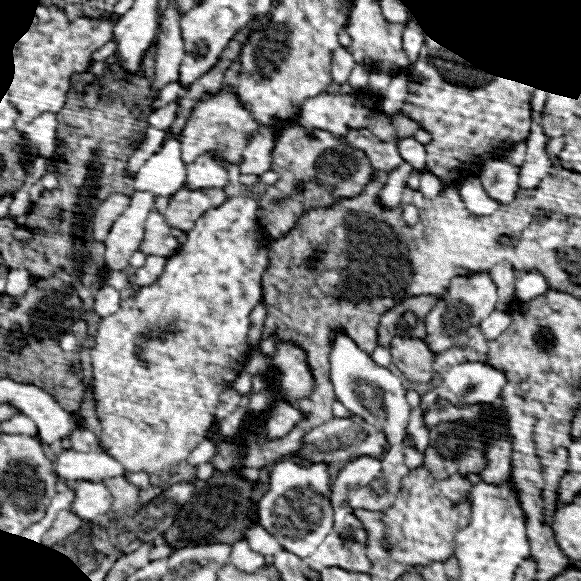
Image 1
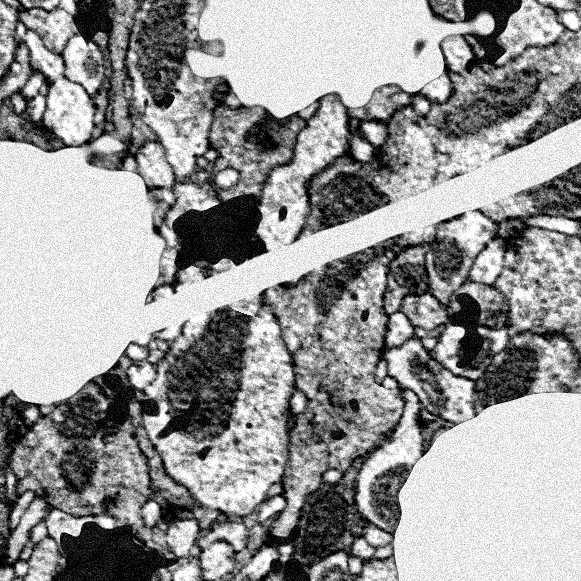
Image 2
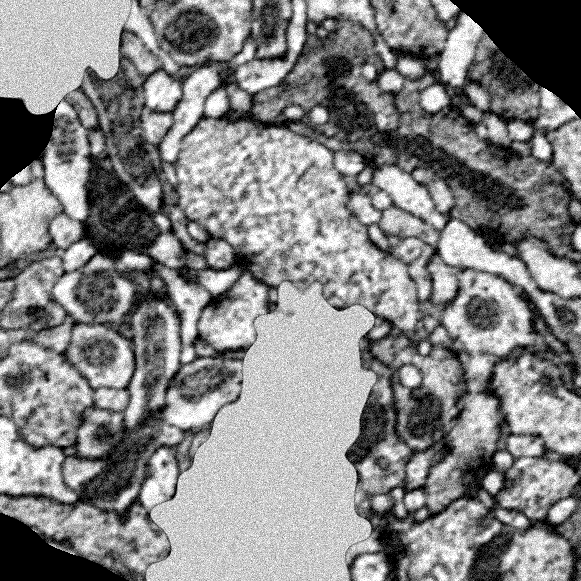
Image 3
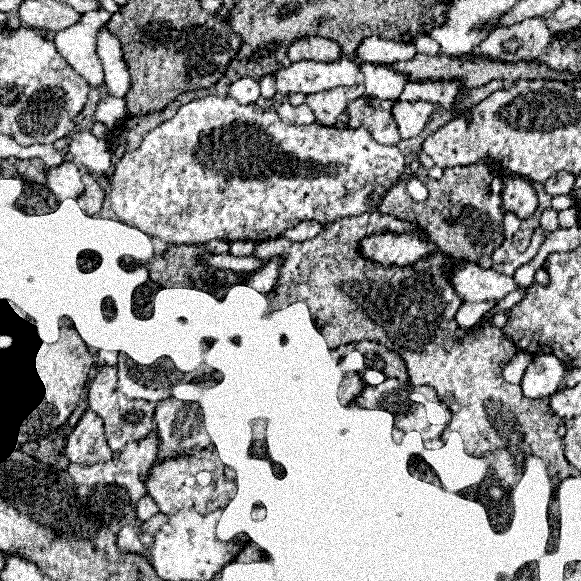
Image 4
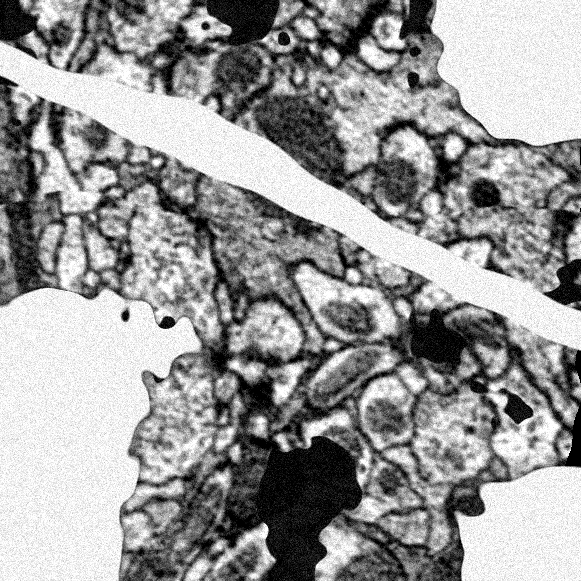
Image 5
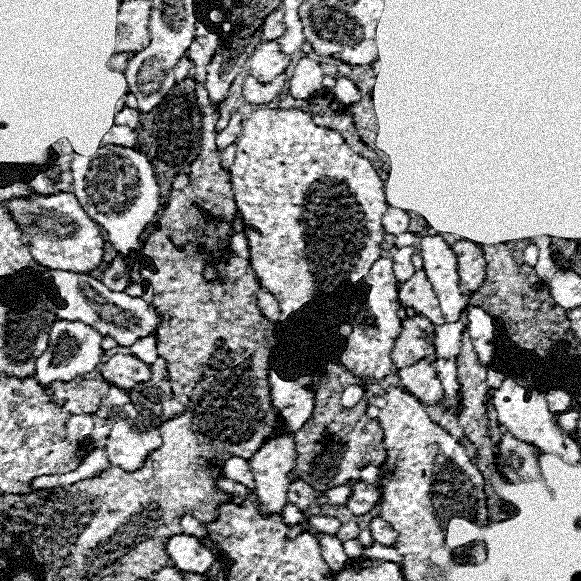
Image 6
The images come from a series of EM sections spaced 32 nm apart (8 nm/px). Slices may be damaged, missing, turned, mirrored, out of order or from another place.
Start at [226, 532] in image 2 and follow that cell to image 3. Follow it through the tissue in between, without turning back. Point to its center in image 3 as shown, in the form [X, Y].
[155, 125]

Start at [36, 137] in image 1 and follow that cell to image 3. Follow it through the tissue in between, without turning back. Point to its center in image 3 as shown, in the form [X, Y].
[539, 147]

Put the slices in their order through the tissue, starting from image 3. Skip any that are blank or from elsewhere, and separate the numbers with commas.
3, 5, 1, 4, 6, 2

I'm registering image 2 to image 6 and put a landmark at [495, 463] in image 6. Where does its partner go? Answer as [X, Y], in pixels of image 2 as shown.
[111, 72]

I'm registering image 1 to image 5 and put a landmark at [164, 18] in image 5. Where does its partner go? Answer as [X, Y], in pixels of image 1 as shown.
[290, 86]

